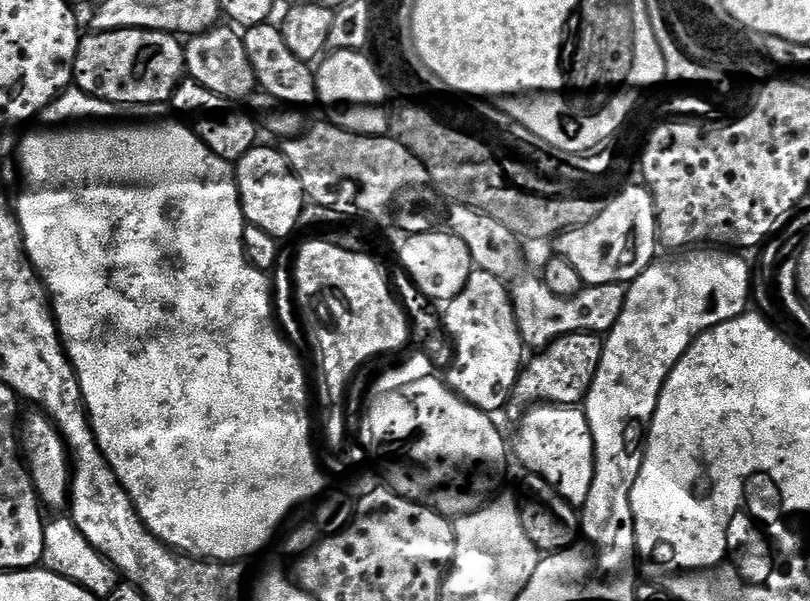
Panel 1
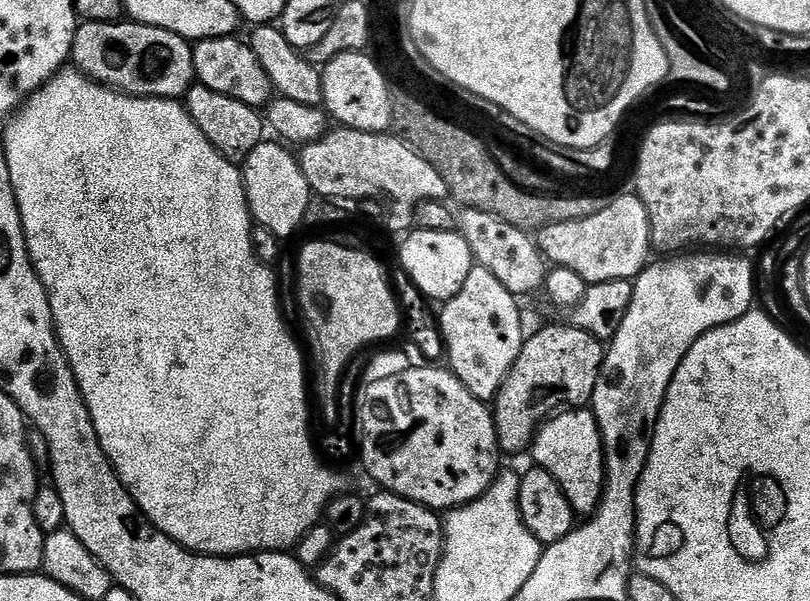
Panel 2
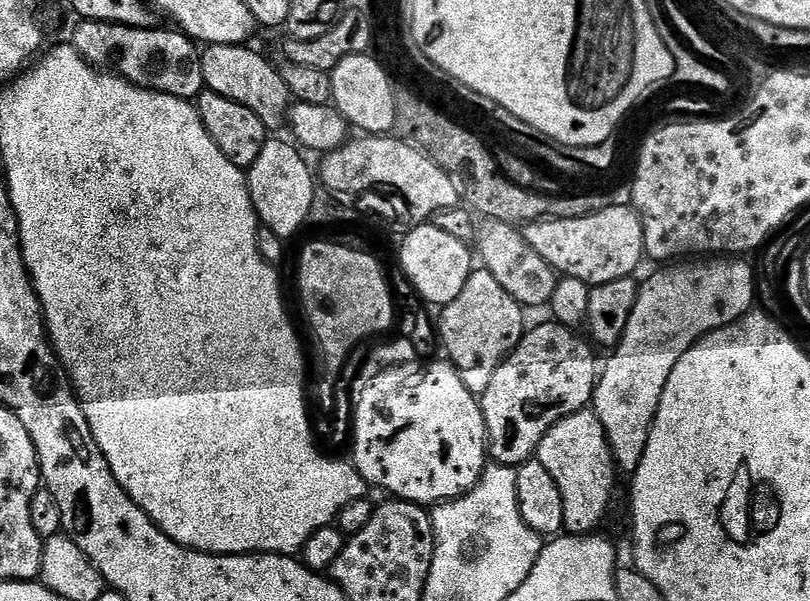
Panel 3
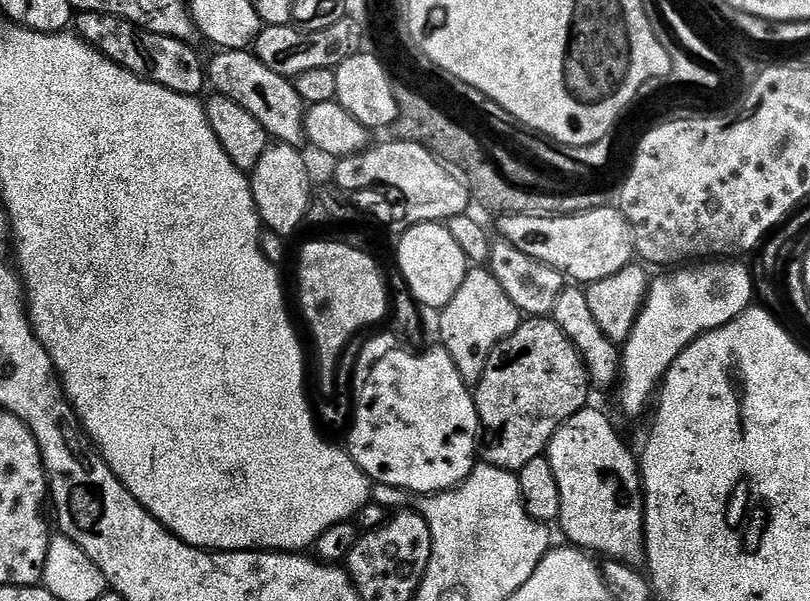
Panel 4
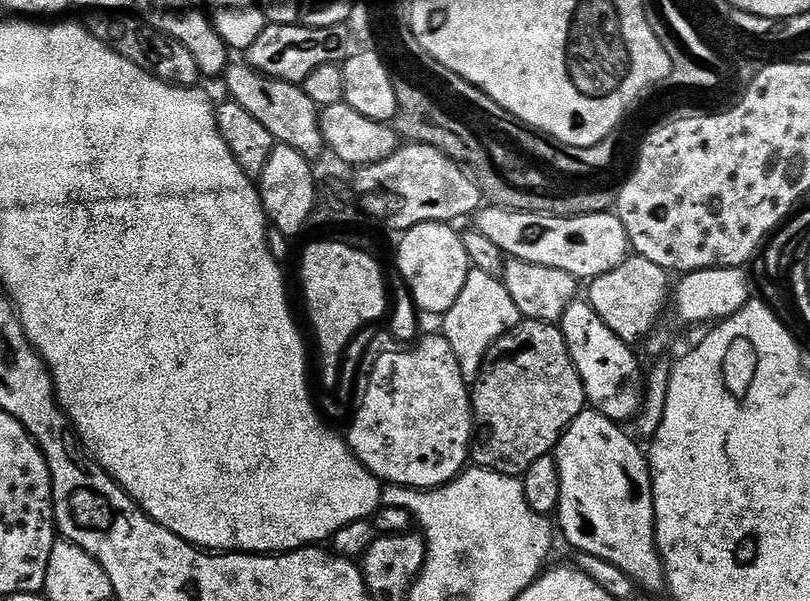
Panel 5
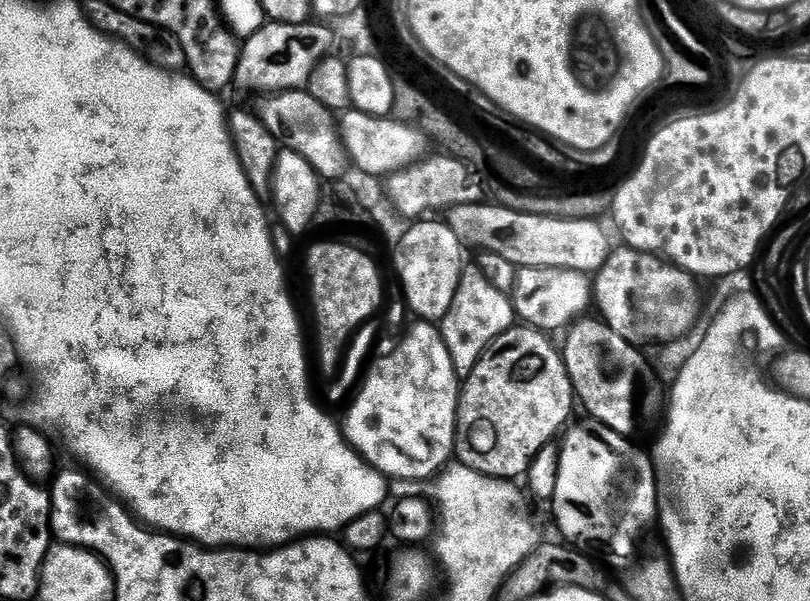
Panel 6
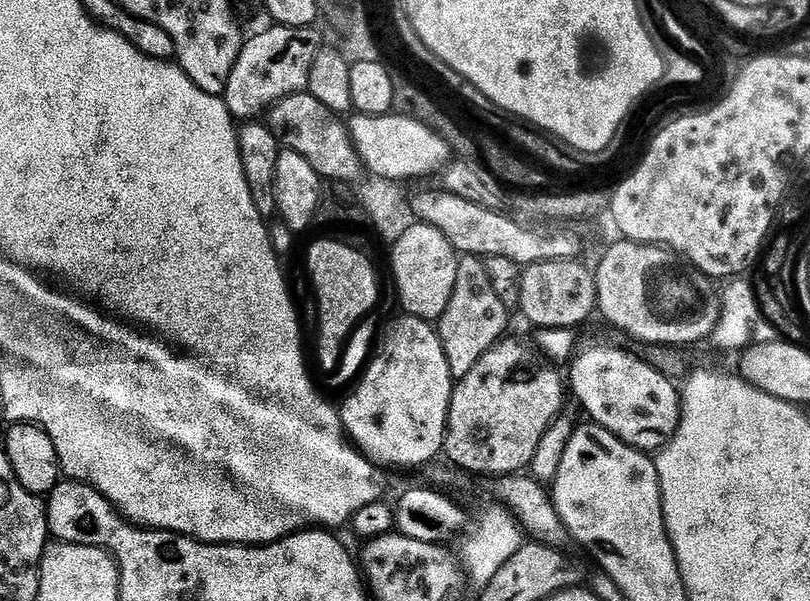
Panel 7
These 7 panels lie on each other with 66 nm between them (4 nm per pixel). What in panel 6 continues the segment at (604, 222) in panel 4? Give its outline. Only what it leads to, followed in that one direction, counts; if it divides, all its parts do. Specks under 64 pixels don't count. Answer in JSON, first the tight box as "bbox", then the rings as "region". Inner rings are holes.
{"bbox":[446,203,614,274],"region":[[[495,203],[463,204],[447,213],[446,223],[452,227],[461,244],[473,244],[476,250],[502,254],[502,258],[506,258],[517,268],[565,268],[585,274],[599,272],[614,251],[614,243],[612,244],[600,220],[559,220],[557,216],[526,214],[516,208],[505,208],[503,203]]]}

